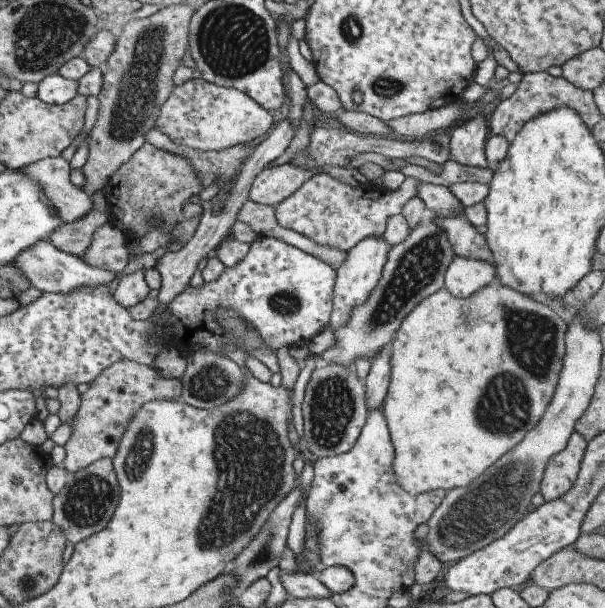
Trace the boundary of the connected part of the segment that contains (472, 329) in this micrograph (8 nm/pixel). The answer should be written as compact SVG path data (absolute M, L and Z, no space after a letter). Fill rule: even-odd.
M490 283L477 289L467 298L455 298L444 287L420 300L412 308L394 332L388 345L389 382L387 392L381 405L381 414L385 419L389 440L393 449L391 468L398 485L412 495L423 494L432 490L448 491L466 487L473 482L487 467L514 447L532 429L540 419L550 401L561 368L561 357L564 351L563 335L567 323L556 314L557 308L552 305L534 301L520 292L502 284Z

